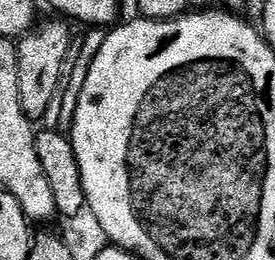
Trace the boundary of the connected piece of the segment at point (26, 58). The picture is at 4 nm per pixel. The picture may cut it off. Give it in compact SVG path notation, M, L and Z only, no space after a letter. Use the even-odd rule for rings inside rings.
M51 18L38 25L18 41L17 54L17 94L21 102L21 110L28 120L38 122L47 116L47 111L54 109L61 85L65 80L65 61L71 48L71 32L68 21L63 18ZM67 51L68 56L67 56ZM67 56L67 57L66 57ZM63 59L64 64L63 64Z

